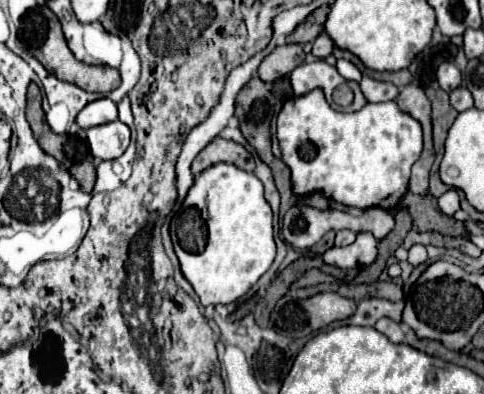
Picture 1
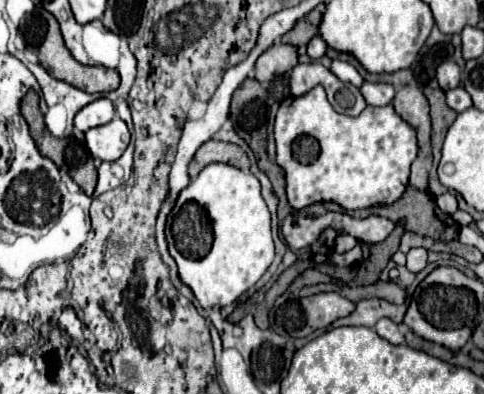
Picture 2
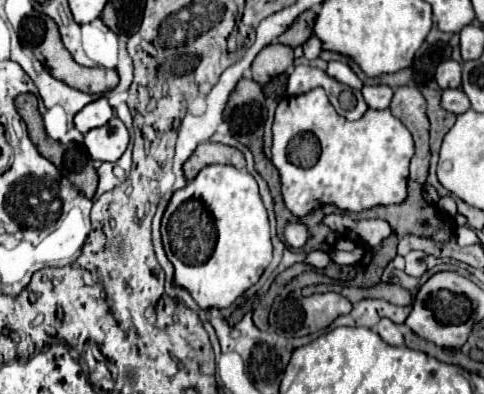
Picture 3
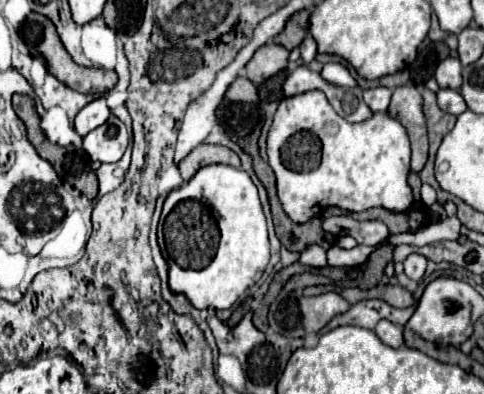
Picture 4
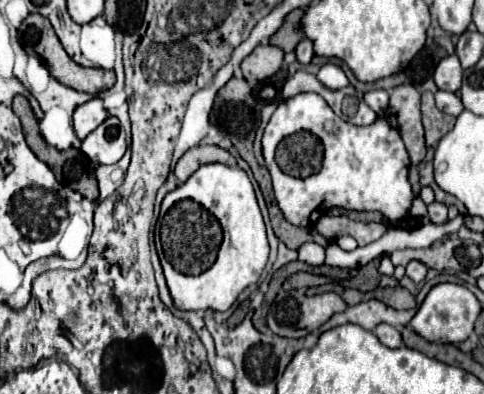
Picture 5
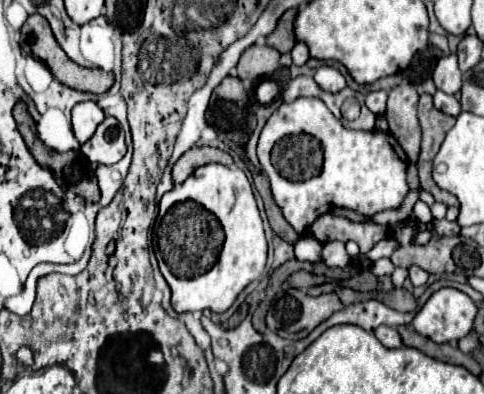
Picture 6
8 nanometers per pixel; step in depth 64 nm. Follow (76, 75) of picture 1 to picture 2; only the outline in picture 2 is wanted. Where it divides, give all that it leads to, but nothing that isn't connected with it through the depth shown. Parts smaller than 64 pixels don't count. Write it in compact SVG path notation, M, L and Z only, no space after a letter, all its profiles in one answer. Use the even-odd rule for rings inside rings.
M34 8L30 14L26 14L20 22L20 32L22 32L22 38L28 46L32 46L32 50L36 52L40 64L44 68L48 68L48 72L52 72L52 76L56 76L58 80L64 80L84 92L112 92L118 88L120 84L120 76L116 70L110 70L110 68L104 68L104 66L82 66L80 62L76 62L72 58L72 54L68 52L68 48L64 46L64 40L62 40L62 34L60 34L60 28L58 28L58 22L56 18L46 12L44 8Z

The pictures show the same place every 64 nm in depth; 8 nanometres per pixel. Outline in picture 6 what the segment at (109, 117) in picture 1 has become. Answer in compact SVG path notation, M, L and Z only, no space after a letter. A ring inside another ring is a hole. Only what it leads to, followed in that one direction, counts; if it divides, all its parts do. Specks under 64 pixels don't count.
M80 102L72 108L72 130L80 144L92 138L96 126L104 120L104 114L96 102Z

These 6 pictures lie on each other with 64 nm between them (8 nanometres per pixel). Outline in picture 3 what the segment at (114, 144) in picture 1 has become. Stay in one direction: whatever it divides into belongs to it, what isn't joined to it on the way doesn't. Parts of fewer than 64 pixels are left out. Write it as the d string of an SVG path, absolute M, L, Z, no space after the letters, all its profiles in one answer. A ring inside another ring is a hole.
M114 116L108 120L108 124L86 132L84 144L86 144L92 160L116 162L128 146L128 130L126 130L124 122L118 116Z

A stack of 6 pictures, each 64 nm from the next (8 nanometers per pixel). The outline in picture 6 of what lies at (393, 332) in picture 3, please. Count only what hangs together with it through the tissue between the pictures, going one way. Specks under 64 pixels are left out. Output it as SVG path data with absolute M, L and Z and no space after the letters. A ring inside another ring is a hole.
M380 326L380 328L374 330L374 336L376 336L386 348L400 348L400 346L402 346L402 340L400 340L400 334L396 332L396 328Z

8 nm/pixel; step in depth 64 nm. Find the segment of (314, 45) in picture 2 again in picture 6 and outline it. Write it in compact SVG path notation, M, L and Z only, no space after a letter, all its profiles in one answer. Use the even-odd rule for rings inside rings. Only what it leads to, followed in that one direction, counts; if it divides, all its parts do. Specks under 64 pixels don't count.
M298 42L294 48L292 48L292 62L296 64L296 66L304 66L306 62L308 62L308 58L310 58L310 54L308 54L308 48L302 44L302 42Z

